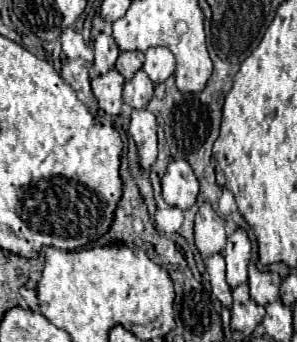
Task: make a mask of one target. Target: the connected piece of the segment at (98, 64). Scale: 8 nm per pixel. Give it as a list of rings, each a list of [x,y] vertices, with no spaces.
[[[101,32],[93,42],[93,50],[95,50],[95,60],[93,60],[95,70],[99,74],[109,72],[115,66],[115,60],[119,56],[119,46],[115,44],[115,38],[107,32]]]

